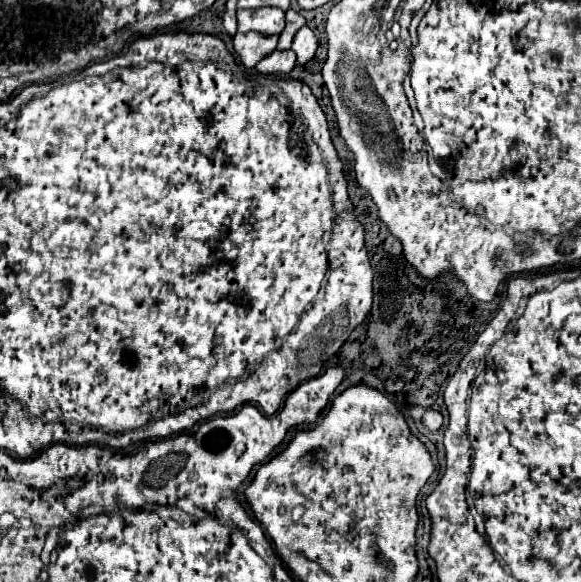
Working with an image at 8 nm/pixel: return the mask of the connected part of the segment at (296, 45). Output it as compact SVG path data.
M303 26L303 28L295 34L291 50L293 50L295 56L297 56L297 64L307 64L307 62L315 56L317 38L315 38L315 34L313 34L313 30L311 30L309 26Z

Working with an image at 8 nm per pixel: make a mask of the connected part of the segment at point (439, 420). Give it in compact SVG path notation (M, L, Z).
M427 410L425 416L421 418L421 424L429 430L429 432L437 432L443 424L443 416L437 410Z

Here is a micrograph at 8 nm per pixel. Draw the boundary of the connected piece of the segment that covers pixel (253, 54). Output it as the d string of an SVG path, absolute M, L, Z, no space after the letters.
M237 32L233 36L235 52L245 68L255 68L257 62L261 62L267 54L271 54L277 48L279 36L261 36L257 32L241 34Z

